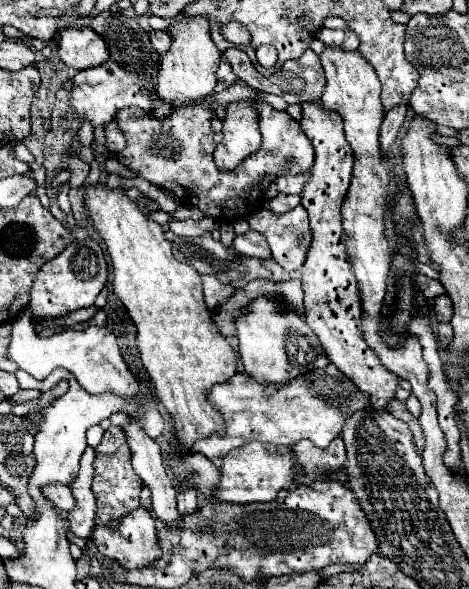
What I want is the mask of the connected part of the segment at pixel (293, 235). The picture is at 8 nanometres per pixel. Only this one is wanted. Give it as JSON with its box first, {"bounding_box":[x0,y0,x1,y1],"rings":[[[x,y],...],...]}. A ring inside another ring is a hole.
{"bounding_box":[247,204,311,272],"rings":[[[301,204],[287,214],[275,214],[261,208],[253,212],[247,222],[253,230],[267,238],[271,256],[279,266],[289,272],[303,266],[307,248],[311,244],[311,228],[307,210]]]}

